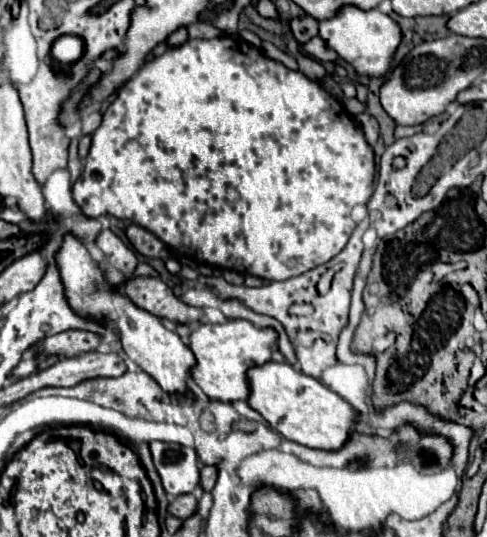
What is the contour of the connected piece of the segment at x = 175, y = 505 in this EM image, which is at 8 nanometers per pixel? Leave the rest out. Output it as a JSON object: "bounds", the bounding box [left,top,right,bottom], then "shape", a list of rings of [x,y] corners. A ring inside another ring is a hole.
{"bounds":[168,494,198,520],"shape":[[[182,494],[176,500],[172,500],[168,506],[168,512],[176,518],[182,518],[182,520],[188,518],[190,514],[194,514],[196,510],[198,510],[198,500],[192,494]]]}

